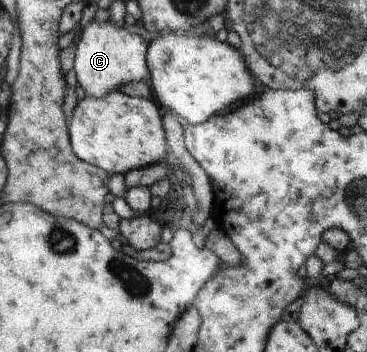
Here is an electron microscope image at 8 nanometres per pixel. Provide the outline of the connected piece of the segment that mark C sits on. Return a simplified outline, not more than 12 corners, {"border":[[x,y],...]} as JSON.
{"border":[[114,21],[82,29],[72,70],[86,95],[148,81],[148,40]]}

